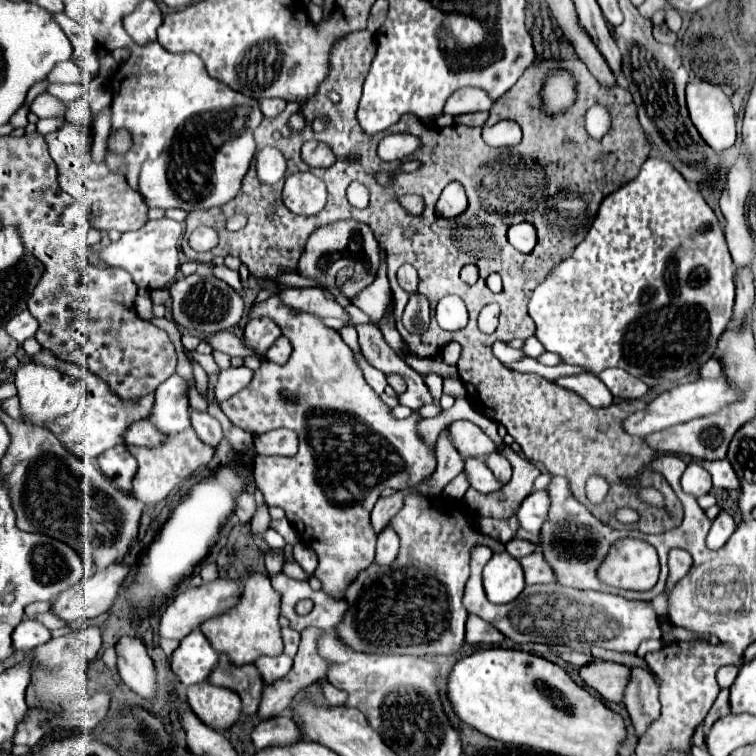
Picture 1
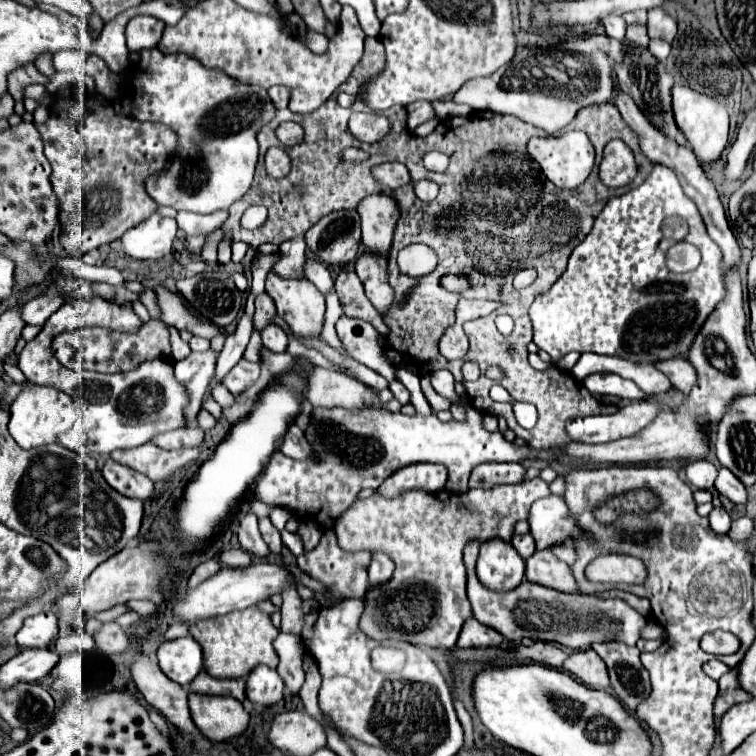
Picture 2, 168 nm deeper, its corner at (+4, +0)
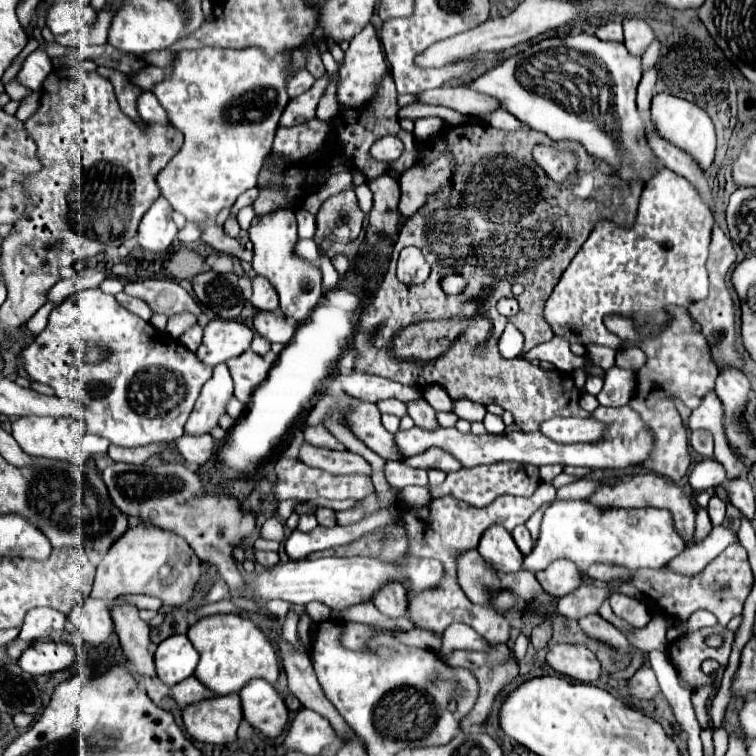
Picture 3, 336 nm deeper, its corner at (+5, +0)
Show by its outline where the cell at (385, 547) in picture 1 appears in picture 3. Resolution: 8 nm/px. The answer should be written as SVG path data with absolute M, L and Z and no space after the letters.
M397 581L385 583L373 597L373 605L387 617L397 619L403 617L407 611L407 595L405 595L405 587Z

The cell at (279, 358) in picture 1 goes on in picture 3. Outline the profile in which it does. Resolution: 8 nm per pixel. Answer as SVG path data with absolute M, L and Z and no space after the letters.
M263 311L253 319L255 333L265 337L269 343L287 345L295 335L295 323L289 321L281 311Z

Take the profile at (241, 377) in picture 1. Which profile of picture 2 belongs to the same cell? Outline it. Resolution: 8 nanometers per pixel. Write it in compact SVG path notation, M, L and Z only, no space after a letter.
M240 359L238 365L234 365L230 369L230 373L224 379L224 385L228 387L228 391L232 395L240 395L244 393L248 387L252 387L260 377L260 365L258 363L250 363L246 359Z

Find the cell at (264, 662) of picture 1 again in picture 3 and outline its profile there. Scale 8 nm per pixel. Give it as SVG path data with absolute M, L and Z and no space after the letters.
M251 679L241 689L243 717L267 737L279 737L287 725L289 709L277 689L265 679Z

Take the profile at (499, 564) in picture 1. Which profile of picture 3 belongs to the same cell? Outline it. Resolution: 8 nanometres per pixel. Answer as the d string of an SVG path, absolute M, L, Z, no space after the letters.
M487 529L479 541L477 551L495 571L517 573L523 569L523 555L519 549L515 549L515 541L505 529Z

